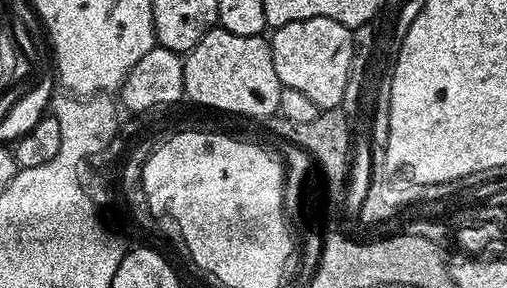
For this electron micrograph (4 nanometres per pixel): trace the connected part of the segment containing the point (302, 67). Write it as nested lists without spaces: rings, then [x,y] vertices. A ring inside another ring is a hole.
[[[311,17],[303,21],[291,21],[276,28],[272,34],[269,48],[282,87],[290,87],[305,94],[308,99],[315,101],[318,109],[340,108],[355,54],[354,32],[339,21]]]

